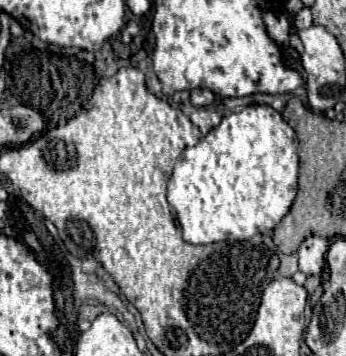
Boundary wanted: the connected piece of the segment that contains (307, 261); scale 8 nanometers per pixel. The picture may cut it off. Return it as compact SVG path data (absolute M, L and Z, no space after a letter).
M308 237L298 249L298 263L304 275L320 275L324 269L324 259L328 253L330 241L324 237Z

